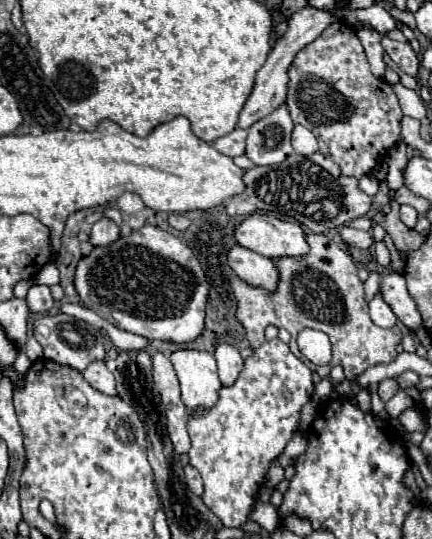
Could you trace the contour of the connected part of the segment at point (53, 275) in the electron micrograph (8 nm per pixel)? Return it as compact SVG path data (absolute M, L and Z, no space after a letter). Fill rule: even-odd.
M54 263L44 265L44 267L38 271L38 275L34 277L34 283L36 283L36 285L48 285L48 287L56 285L56 283L58 283L58 269L56 269L56 265L54 265Z

